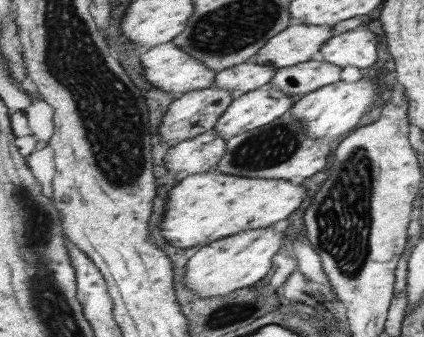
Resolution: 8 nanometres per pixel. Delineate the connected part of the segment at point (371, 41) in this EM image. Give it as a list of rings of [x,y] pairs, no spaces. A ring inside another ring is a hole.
[[[365,27],[333,36],[321,48],[319,58],[335,65],[357,68],[367,68],[377,63],[379,57],[380,40],[377,33]]]

